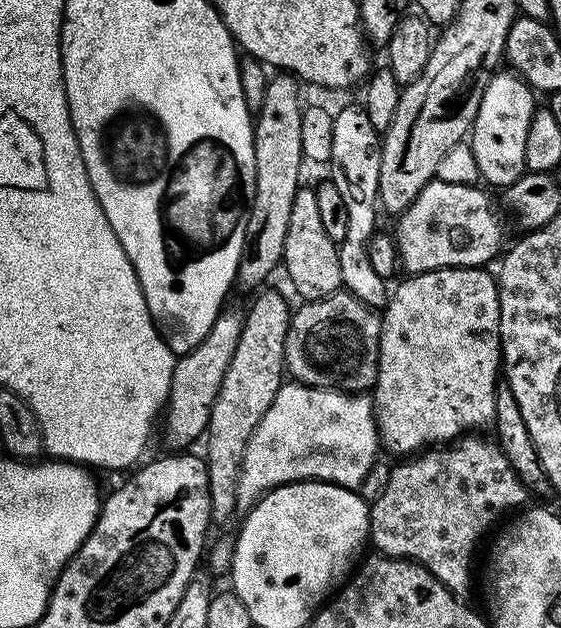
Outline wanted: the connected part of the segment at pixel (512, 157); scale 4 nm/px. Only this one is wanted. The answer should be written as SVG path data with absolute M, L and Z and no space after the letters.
M499 71L487 80L485 95L481 95L481 107L477 107L477 119L471 124L469 142L475 169L488 181L488 186L496 185L499 191L503 191L523 177L527 169L525 142L537 108L535 100L535 90L515 73Z

